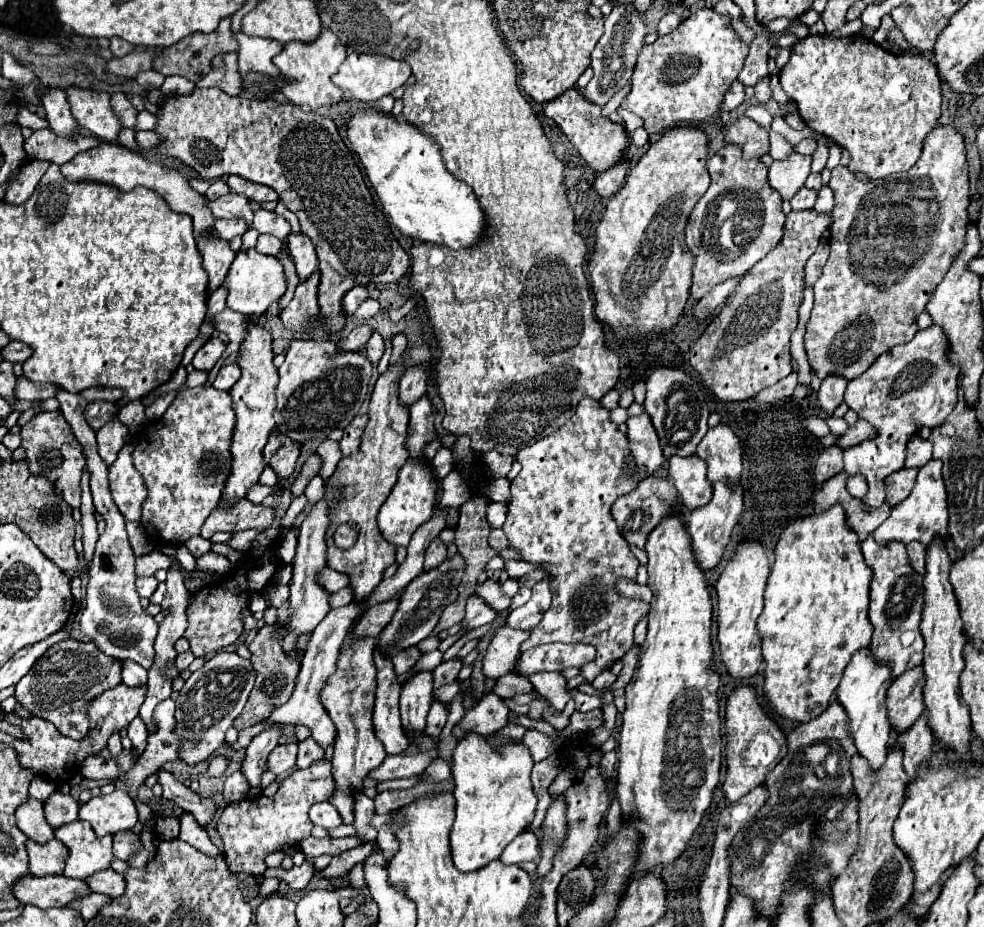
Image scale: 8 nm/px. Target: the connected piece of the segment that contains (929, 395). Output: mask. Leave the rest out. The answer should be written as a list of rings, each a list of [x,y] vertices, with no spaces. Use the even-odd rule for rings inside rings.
[[[930,326],[916,332],[914,340],[908,344],[880,354],[864,374],[848,382],[844,402],[858,414],[858,418],[864,418],[874,426],[876,436],[843,450],[843,470],[848,476],[862,474],[868,480],[868,492],[862,502],[870,508],[884,504],[884,478],[904,468],[908,440],[924,426],[936,428],[942,424],[958,402],[958,368],[944,360],[944,352],[946,336],[942,336],[942,328]]]

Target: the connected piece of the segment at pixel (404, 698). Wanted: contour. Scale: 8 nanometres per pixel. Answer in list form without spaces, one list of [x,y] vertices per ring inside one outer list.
[[[420,672],[402,684],[400,714],[406,734],[424,732],[426,716],[432,704],[432,672]]]

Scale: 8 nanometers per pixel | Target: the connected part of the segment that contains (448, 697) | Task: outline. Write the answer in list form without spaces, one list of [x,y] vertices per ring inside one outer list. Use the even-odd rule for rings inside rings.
[[[456,680],[456,682],[452,682],[452,684],[446,684],[446,686],[438,688],[438,690],[436,690],[436,700],[442,702],[442,704],[448,704],[448,702],[452,702],[452,698],[454,698],[458,692],[460,692],[460,682]]]

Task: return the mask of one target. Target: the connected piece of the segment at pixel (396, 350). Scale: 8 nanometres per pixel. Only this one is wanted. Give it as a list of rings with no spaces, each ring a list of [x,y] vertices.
[[[400,333],[394,336],[392,340],[393,352],[389,360],[389,364],[395,364],[401,357],[402,353],[406,349],[407,338],[404,334]]]

